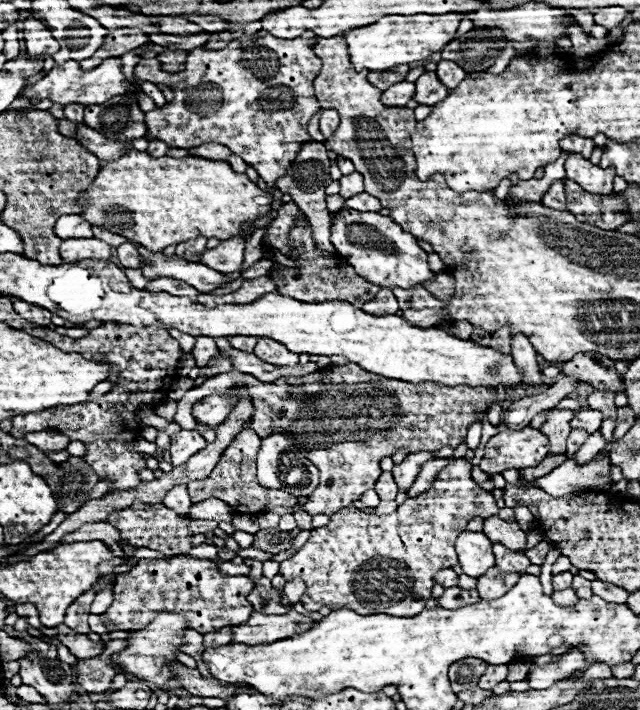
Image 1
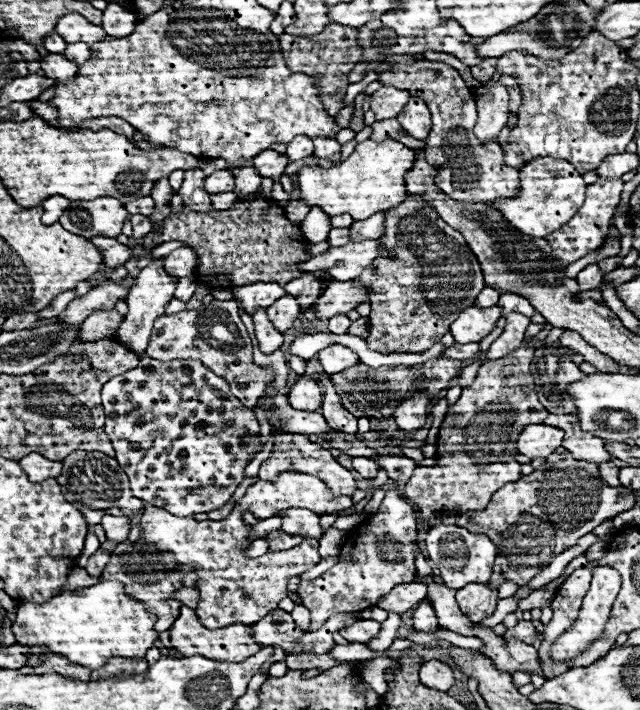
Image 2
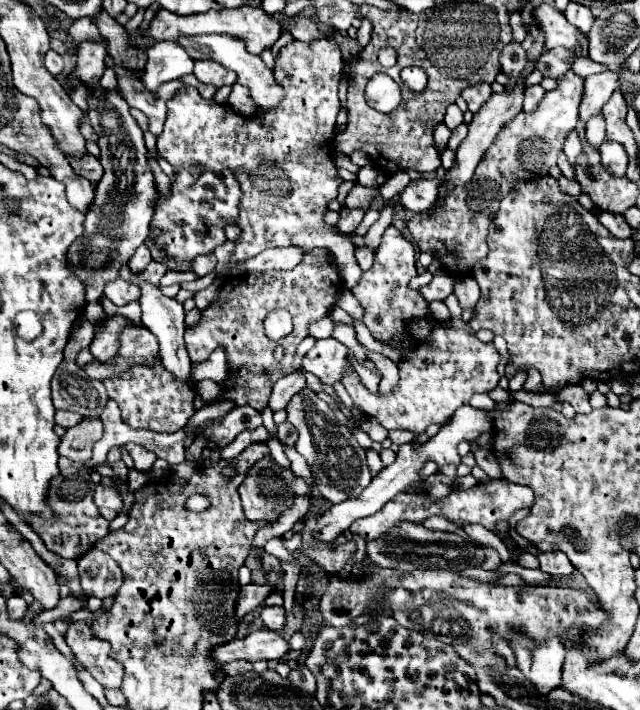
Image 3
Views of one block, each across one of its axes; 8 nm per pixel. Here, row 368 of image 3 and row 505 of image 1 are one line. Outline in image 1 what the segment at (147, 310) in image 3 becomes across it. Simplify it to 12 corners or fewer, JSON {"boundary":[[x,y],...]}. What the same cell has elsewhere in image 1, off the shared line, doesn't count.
{"boundary":[[174,486],[164,504],[186,514],[192,506],[186,486]]}

